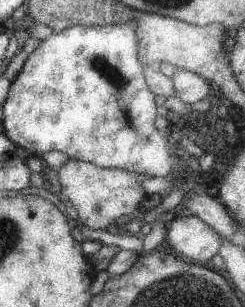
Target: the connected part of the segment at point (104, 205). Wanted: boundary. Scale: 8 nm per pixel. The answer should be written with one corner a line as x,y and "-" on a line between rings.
67,160
57,169
61,195
65,196
75,209
79,224
91,230
107,230
121,214
131,214
135,206
143,200
145,192
141,190
141,182
145,180
143,174
127,172
121,168
99,168
94,164
79,160

